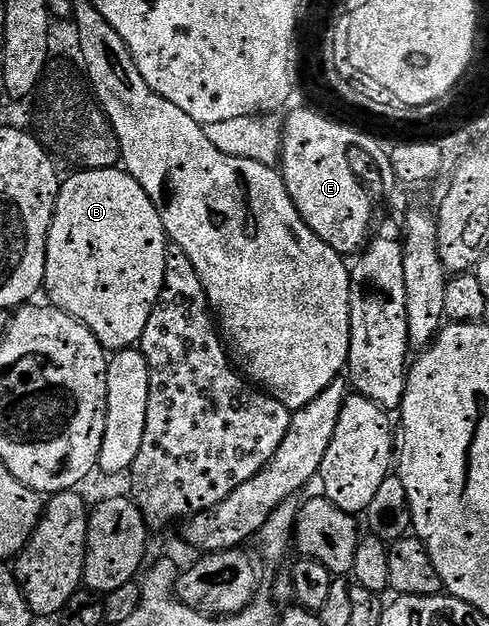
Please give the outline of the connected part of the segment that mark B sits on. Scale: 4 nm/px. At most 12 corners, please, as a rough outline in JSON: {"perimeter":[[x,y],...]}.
{"perimeter":[[122,168],[61,183],[49,305],[137,347],[166,229]]}

